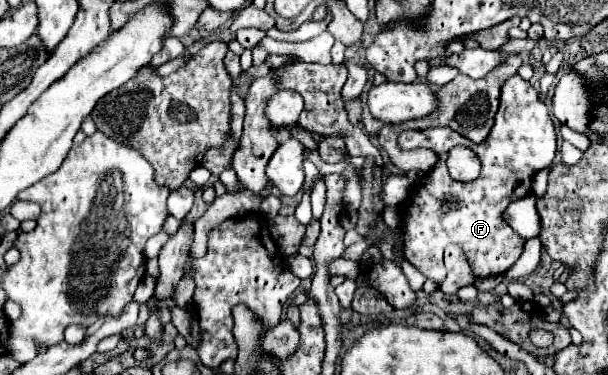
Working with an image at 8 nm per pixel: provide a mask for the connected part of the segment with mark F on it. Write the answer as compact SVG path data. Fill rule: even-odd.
M512 75L502 85L500 109L488 139L474 145L470 139L452 131L450 127L432 127L424 131L402 131L398 137L402 149L428 147L440 153L440 161L428 173L428 185L418 185L406 203L400 207L404 229L404 257L438 287L446 279L442 261L444 247L458 243L466 253L476 277L492 277L506 273L522 255L524 239L512 231L502 219L510 201L526 197L532 189L534 175L550 167L556 153L556 133L544 101L536 89L520 75ZM454 145L466 145L482 161L482 175L470 183L454 181L448 173L446 159Z

